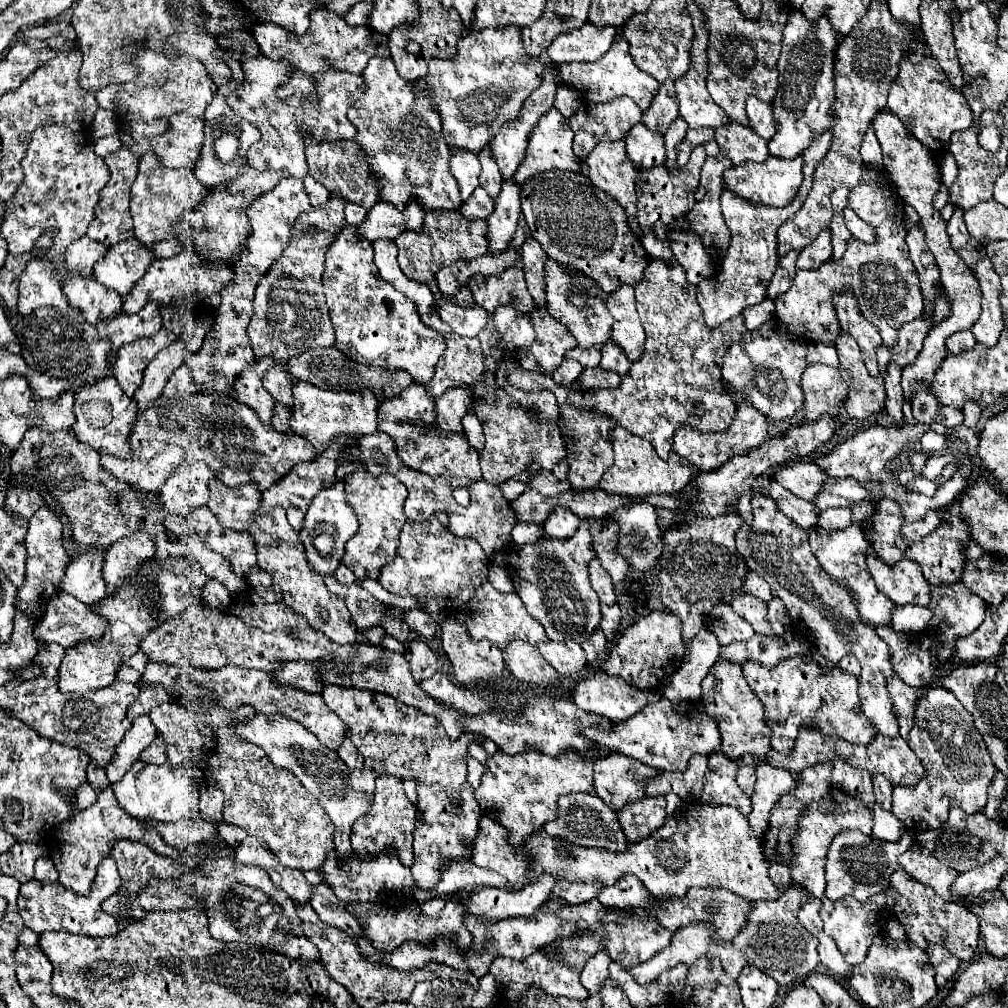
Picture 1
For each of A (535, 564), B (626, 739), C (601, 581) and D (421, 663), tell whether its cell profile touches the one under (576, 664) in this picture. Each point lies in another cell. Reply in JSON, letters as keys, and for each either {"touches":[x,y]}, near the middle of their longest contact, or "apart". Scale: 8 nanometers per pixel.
{"A":{"touches":[560,641]},"B":"apart","C":"apart","D":"apart"}

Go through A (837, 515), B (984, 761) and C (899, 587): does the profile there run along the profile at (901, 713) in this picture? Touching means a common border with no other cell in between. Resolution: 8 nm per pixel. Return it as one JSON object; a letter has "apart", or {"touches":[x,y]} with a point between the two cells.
{"A":"apart","B":{"touches":[913,719]},"C":"apart"}

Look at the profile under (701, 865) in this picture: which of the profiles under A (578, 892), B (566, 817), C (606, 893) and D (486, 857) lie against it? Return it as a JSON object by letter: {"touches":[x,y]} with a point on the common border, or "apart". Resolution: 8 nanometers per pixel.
{"A":{"touches":[581,881]},"B":{"touches":[599,848]},"C":{"touches":[635,876]},"D":{"touches":[528,866]}}

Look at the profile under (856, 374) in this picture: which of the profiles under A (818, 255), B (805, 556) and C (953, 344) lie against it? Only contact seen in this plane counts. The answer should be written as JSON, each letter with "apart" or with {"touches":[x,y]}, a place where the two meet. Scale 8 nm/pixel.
{"A":"apart","B":"apart","C":"apart"}

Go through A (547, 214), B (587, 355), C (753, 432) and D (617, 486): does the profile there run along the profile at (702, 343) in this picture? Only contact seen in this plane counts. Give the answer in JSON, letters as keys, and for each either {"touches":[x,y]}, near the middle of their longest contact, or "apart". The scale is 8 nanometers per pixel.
{"A":{"touches":[643,273]},"B":"apart","C":{"touches":[701,432]},"D":{"touches":[645,440]}}

